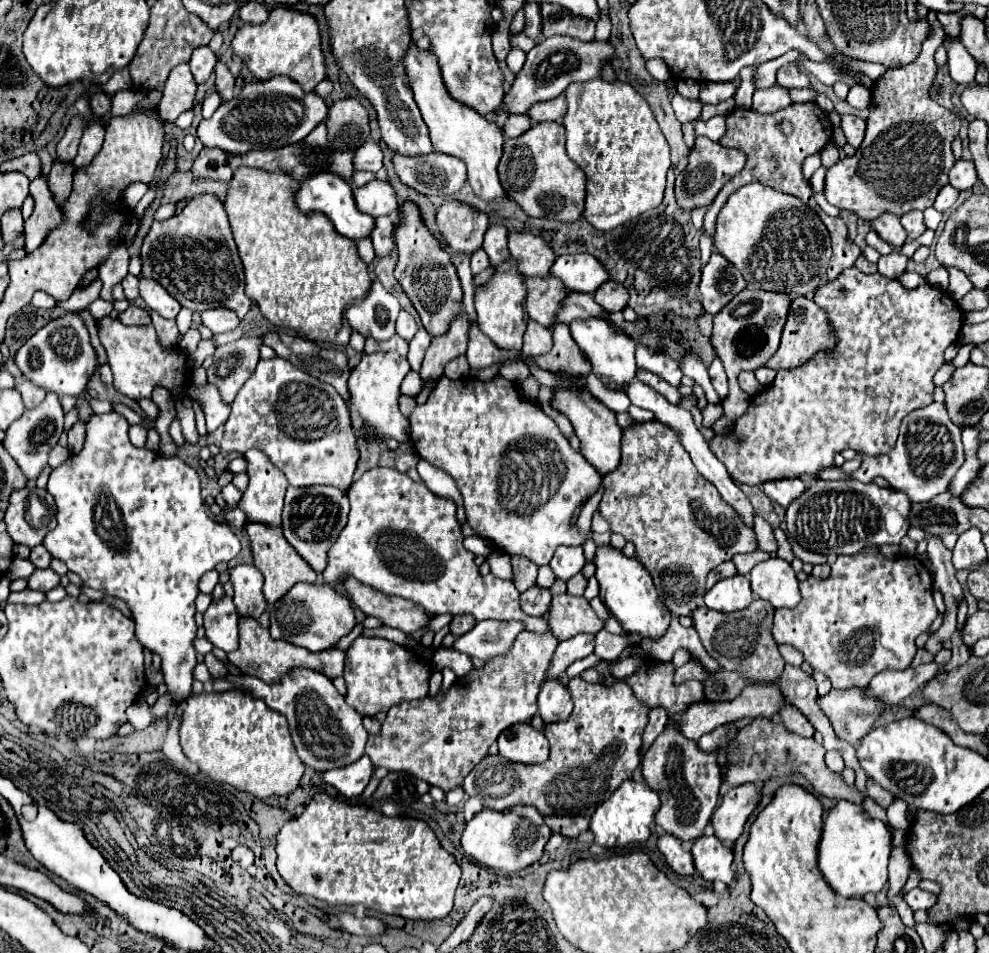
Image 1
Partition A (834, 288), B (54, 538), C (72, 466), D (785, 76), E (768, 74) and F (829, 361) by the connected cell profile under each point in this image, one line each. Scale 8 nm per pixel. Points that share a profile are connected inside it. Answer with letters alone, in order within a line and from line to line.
A F
B C
D
E

